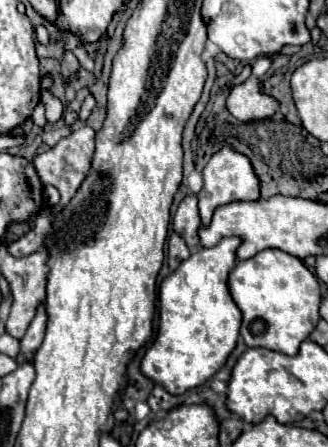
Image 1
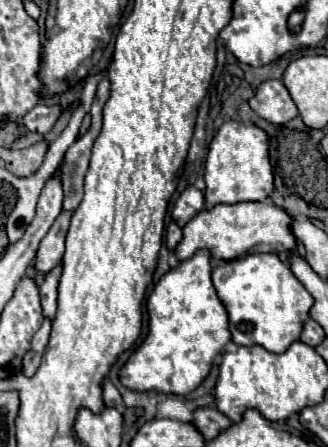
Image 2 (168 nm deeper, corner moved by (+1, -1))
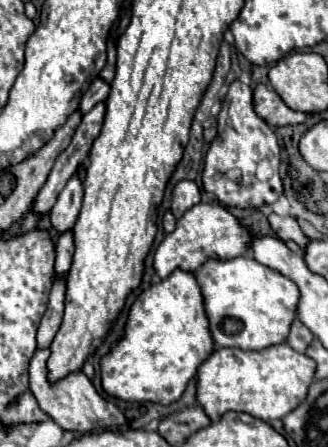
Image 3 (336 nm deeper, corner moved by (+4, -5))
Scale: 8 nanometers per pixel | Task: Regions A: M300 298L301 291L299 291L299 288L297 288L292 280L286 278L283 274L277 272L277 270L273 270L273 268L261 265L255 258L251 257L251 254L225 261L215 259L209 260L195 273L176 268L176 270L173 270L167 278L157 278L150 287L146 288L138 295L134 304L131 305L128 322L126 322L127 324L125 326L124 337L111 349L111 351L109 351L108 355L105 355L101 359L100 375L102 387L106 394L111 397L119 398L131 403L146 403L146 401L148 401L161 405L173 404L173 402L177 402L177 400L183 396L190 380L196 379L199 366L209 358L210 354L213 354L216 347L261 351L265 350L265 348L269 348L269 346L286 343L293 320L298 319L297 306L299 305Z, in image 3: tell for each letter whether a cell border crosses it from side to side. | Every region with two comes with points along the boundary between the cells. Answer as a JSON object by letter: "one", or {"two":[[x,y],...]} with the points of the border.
{"A":{"two":[[194,273],[202,293],[204,311],[208,319],[208,328],[216,346]]}}

